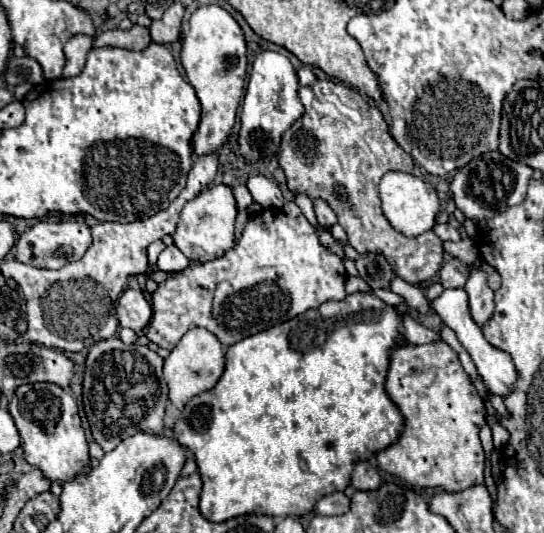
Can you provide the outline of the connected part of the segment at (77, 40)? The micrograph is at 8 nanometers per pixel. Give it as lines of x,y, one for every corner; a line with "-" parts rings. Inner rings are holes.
82,33
68,39
68,43
64,47
64,53
66,53
64,77
76,77
82,71
82,67
86,63
86,55
92,49
92,43
94,43
94,39
90,35
82,35

